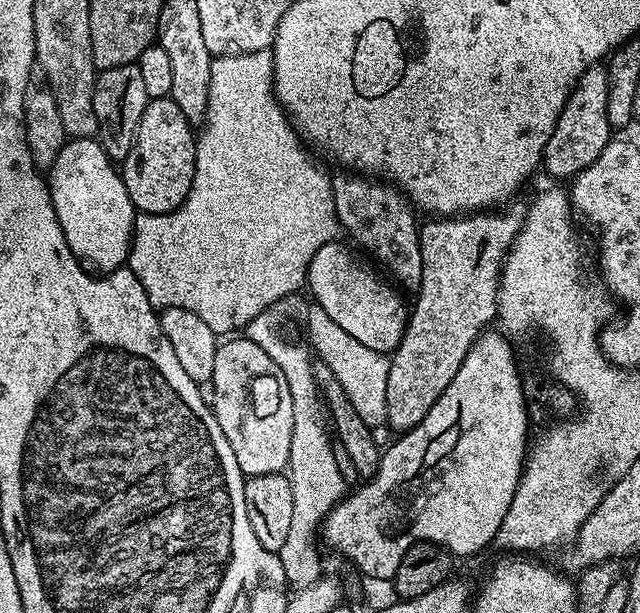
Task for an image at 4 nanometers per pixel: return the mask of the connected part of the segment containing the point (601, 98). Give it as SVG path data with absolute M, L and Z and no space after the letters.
M599 62L586 68L570 91L570 97L556 122L556 130L552 130L552 138L548 138L548 146L542 155L541 167L544 172L546 168L548 175L569 182L580 174L580 170L592 166L592 162L600 158L600 150L604 150L604 146L608 146L612 139L607 110L608 74L605 63Z

